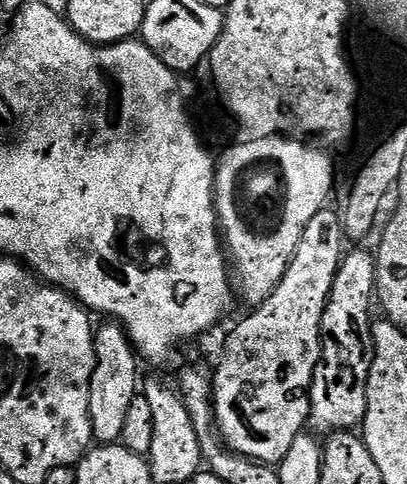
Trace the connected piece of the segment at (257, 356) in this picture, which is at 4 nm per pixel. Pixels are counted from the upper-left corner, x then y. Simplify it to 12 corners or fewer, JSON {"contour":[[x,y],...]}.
{"contour":[[336,210],[307,223],[281,283],[213,372],[225,446],[280,464],[310,422]]}

